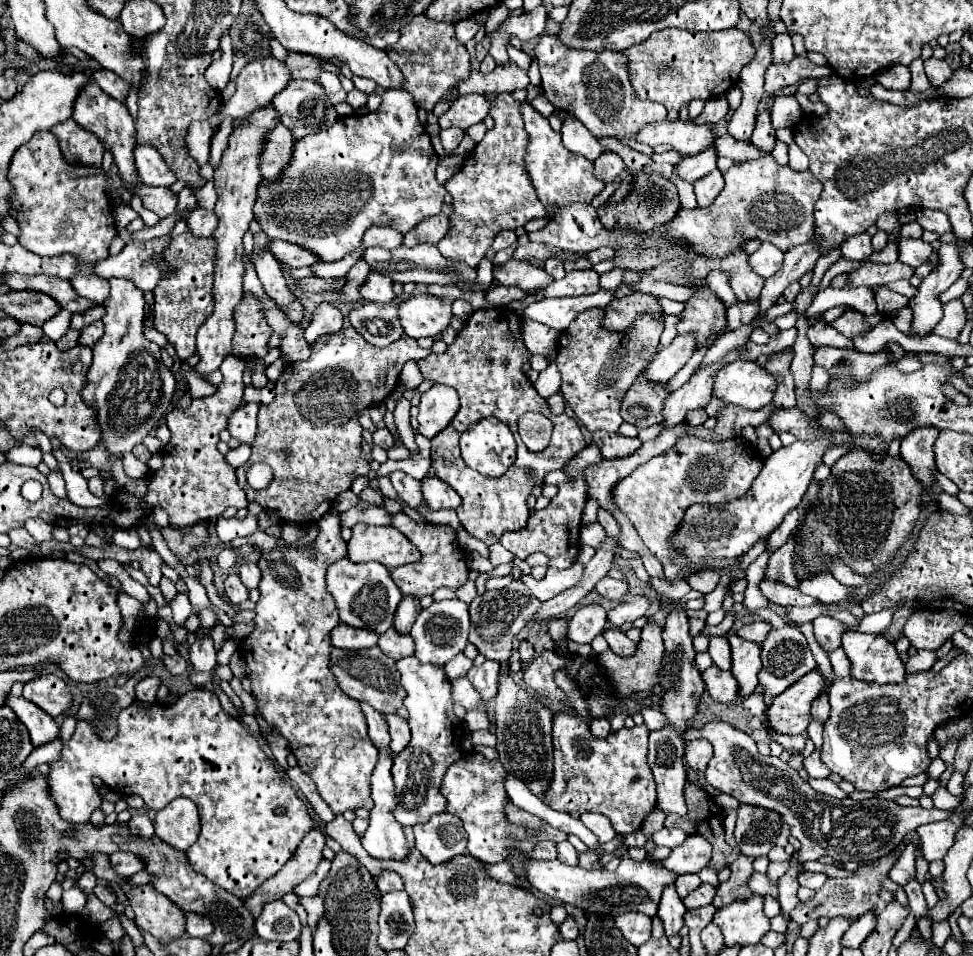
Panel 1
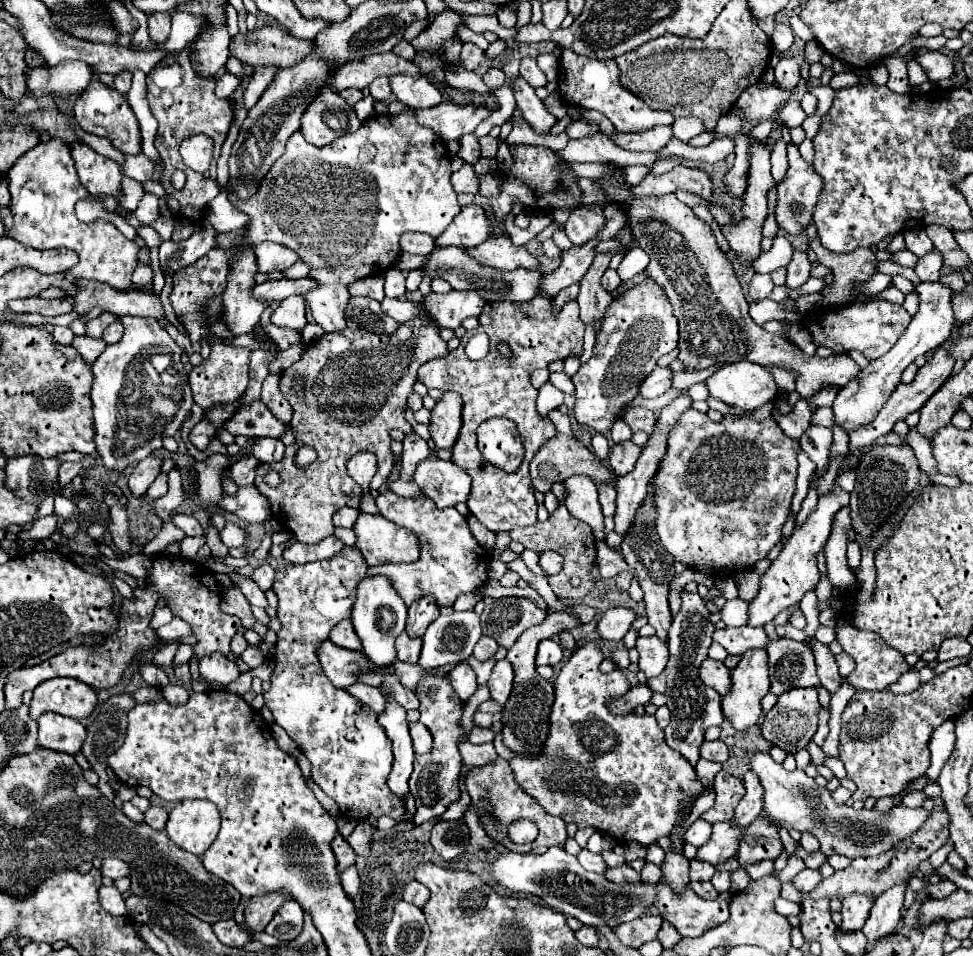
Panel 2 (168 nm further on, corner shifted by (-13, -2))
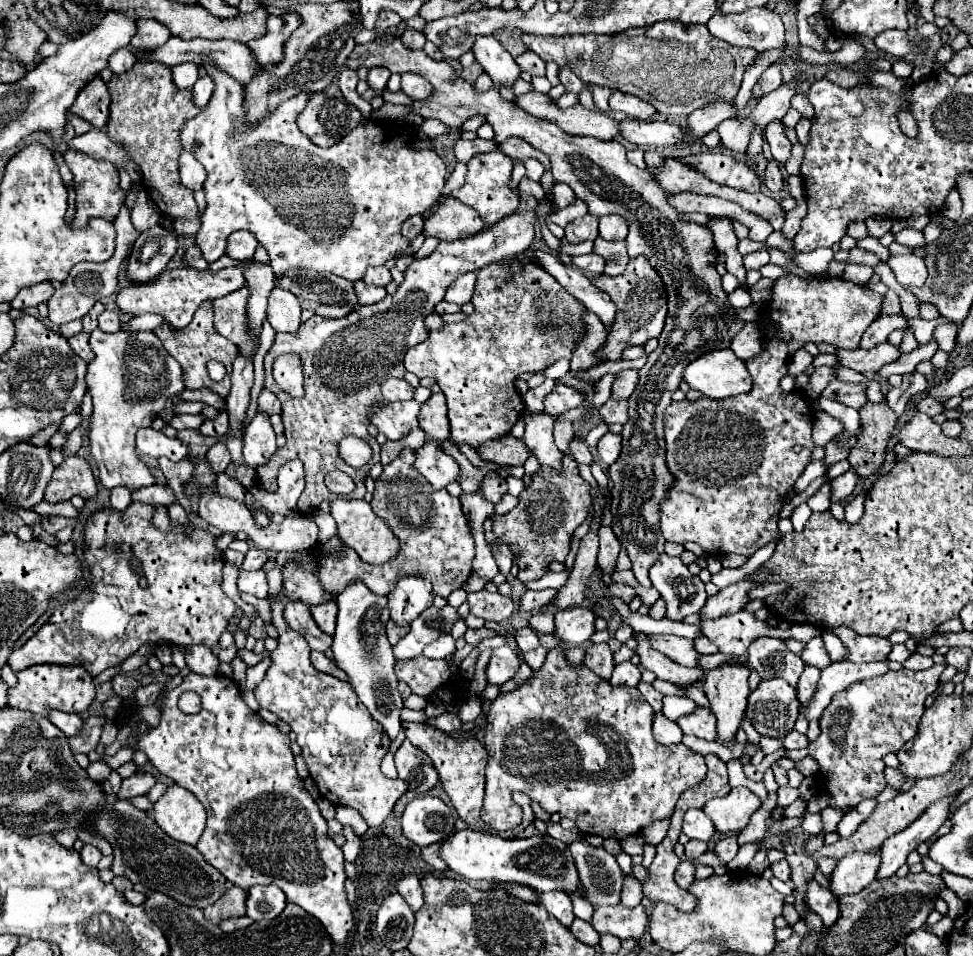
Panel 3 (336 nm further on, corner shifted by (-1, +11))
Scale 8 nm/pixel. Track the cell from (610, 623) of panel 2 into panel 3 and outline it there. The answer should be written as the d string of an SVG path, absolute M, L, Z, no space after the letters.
M572 607L572 609L564 609L564 611L558 611L554 615L554 621L556 621L556 631L554 635L560 637L562 641L568 641L568 643L584 643L588 641L596 627L596 615L592 609L586 609L586 607Z

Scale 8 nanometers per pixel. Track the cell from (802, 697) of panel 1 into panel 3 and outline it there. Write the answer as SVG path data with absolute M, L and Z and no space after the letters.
M768 679L758 685L748 697L746 717L752 727L766 737L784 739L800 713L800 701L796 697L796 687L788 685L784 679Z

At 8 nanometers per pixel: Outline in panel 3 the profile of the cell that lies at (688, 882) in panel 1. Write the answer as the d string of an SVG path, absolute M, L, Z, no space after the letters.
M690 839L686 845L686 851L684 851L684 861L692 861L692 859L696 859L696 857L700 857L708 847L706 847L706 843L704 841L694 841L694 839Z

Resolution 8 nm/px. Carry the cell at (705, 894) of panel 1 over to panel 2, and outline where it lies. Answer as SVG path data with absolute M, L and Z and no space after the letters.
M690 882L690 888L700 896L700 898L706 898L706 900L716 900L718 898L718 892L714 890L714 886L710 882Z

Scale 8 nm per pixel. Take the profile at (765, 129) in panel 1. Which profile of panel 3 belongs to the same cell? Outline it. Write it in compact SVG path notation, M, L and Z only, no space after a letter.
M770 159L768 167L766 167L766 177L764 177L764 183L770 191L780 191L782 185L784 185L784 177L780 173L780 163L776 159Z

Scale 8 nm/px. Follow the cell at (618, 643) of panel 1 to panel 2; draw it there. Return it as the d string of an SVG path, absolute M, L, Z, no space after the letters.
M640 636L638 642L636 642L636 650L640 652L640 670L648 676L648 678L654 678L654 676L660 676L662 670L666 668L666 662L668 662L668 648L666 648L666 642L658 640L658 636Z

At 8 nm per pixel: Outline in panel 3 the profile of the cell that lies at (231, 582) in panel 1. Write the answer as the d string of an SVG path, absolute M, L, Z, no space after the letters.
M240 571L238 589L242 593L250 593L250 595L256 595L260 599L266 599L266 595L268 595L266 573L264 571Z

